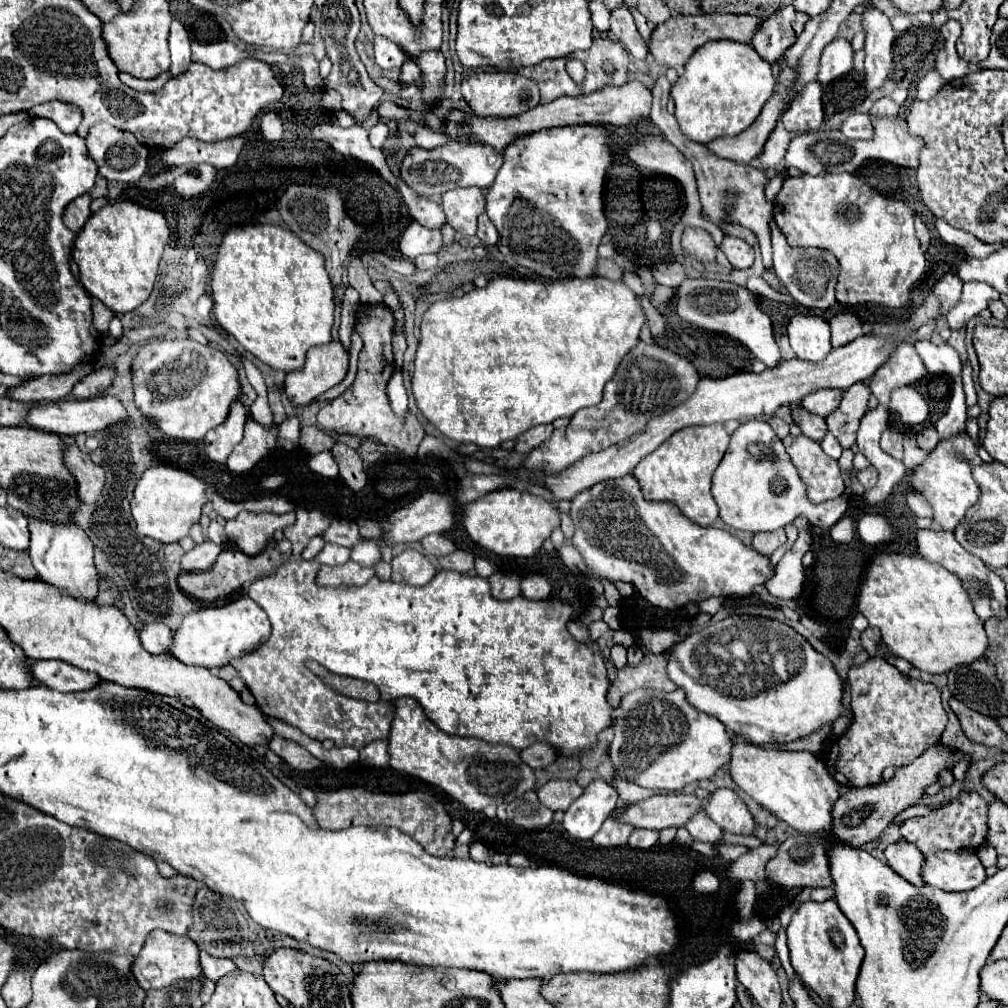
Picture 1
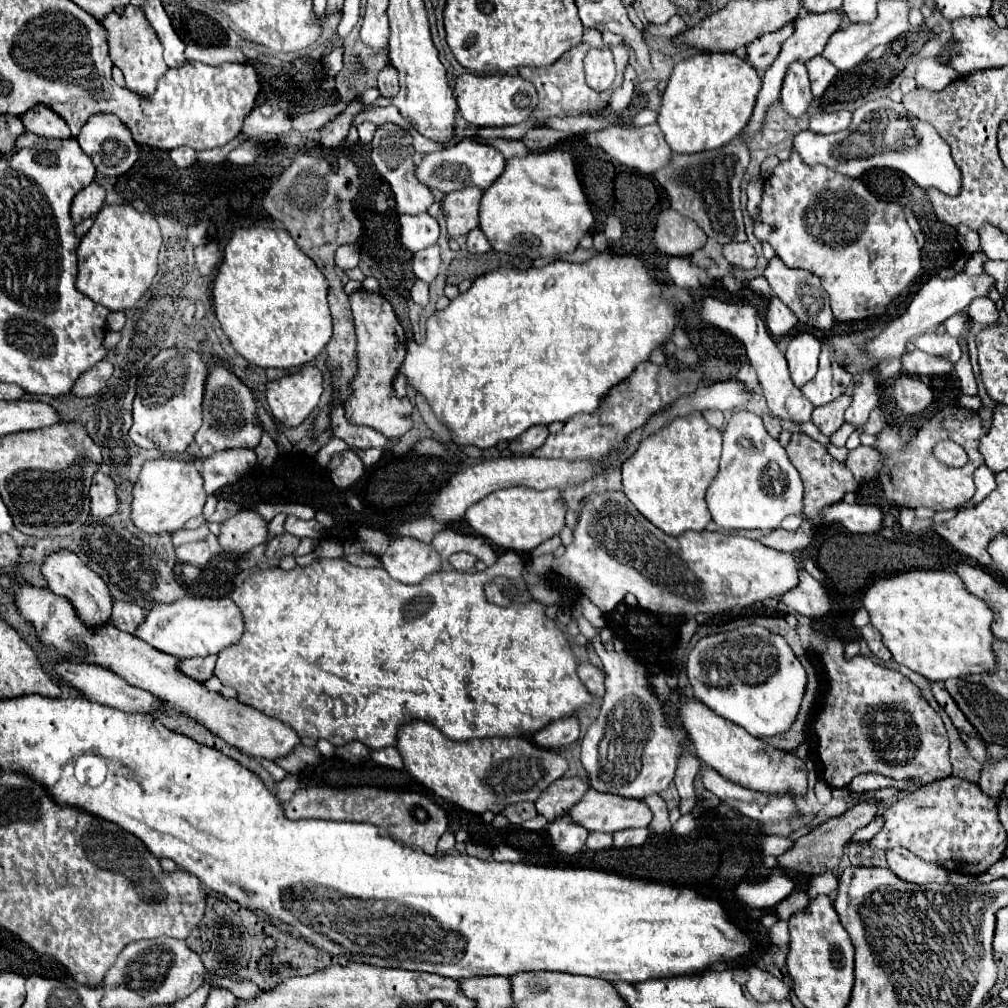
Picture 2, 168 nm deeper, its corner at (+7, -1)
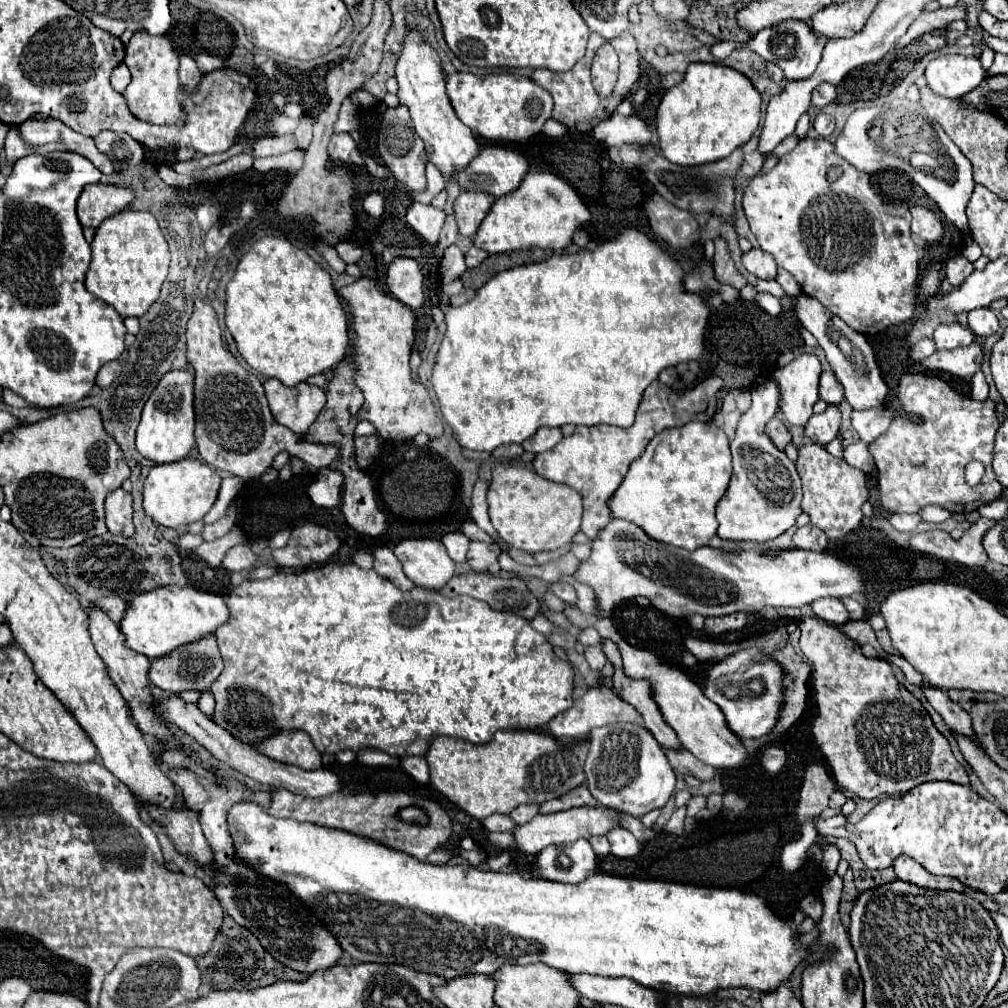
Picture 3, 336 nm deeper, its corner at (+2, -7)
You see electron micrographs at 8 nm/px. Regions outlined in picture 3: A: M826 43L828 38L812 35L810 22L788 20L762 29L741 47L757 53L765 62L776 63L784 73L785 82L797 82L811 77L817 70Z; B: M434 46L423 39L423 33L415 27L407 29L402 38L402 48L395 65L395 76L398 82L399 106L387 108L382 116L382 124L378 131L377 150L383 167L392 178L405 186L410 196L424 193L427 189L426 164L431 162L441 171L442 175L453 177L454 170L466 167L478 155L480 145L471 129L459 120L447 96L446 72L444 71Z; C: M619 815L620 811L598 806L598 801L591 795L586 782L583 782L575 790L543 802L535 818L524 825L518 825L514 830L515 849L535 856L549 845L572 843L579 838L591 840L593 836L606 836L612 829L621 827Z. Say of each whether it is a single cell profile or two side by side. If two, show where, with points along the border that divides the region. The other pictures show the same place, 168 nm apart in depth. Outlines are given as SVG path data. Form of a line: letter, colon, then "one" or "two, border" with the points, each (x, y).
A: one
B: two, border (400, 104), (409, 113), (410, 121), (415, 133), (423, 143), (428, 161)
C: two, border (597, 806), (581, 805), (549, 814), (539, 814)

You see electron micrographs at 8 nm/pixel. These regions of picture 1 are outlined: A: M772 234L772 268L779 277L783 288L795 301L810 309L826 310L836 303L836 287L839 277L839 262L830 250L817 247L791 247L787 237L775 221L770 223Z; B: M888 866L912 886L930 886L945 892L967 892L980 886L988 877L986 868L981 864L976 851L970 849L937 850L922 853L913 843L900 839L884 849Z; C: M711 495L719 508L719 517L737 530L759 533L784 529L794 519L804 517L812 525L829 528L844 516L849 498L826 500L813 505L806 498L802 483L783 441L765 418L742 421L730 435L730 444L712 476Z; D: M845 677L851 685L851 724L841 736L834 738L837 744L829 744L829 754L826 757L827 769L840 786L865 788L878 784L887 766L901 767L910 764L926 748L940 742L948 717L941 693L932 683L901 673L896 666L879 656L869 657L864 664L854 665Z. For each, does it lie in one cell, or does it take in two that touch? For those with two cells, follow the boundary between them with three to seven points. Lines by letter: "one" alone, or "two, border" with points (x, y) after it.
A: one
B: two, border (924, 853), (919, 871), (922, 884)
C: one
D: one

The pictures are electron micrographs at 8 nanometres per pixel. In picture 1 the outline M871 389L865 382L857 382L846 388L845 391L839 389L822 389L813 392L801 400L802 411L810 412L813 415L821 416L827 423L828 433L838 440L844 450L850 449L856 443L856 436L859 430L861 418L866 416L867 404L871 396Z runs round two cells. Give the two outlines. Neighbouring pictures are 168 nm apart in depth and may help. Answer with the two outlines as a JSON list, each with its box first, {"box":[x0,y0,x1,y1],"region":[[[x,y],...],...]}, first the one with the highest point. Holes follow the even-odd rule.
[{"box":[824,381,871,450],"region":[[[863,381],[852,384],[843,391],[839,407],[824,418],[828,433],[838,440],[844,450],[856,443],[861,418],[866,416],[871,393],[871,389]]]},{"box":[800,389,843,418],"region":[[[822,389],[822,391],[805,396],[805,399],[801,400],[800,408],[802,411],[827,418],[831,412],[839,407],[842,395],[843,391],[839,389]]]}]

